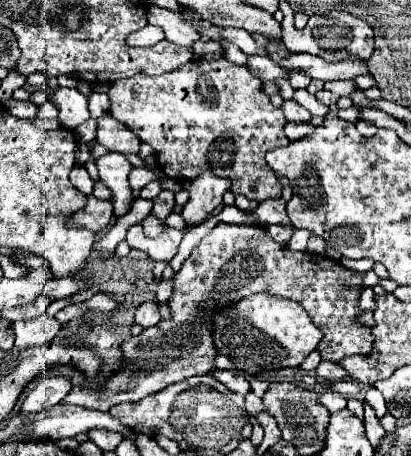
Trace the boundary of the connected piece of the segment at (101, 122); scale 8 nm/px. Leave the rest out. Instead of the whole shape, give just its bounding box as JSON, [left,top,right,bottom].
[96,115,141,153]

